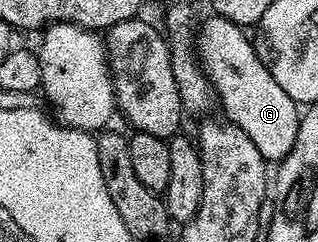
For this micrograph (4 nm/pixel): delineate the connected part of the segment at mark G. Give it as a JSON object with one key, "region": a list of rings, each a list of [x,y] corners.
{"region":[[[210,16],[205,23],[200,23],[199,33],[195,38],[195,46],[199,51],[199,61],[201,69],[204,70],[209,82],[213,86],[216,97],[219,99],[219,106],[225,109],[224,117],[230,122],[234,122],[247,136],[251,136],[251,144],[259,148],[259,152],[265,157],[266,163],[279,164],[295,148],[295,136],[299,136],[299,124],[301,123],[302,111],[299,109],[299,103],[291,100],[283,88],[267,72],[263,60],[259,60],[256,45],[251,41],[244,29],[235,25],[231,20]]]}

